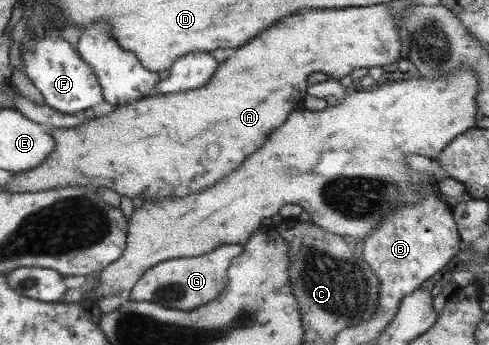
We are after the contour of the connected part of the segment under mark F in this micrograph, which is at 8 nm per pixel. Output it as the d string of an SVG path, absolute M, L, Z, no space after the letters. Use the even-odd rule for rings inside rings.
M43 34L32 39L29 36L25 50L21 50L23 70L42 94L44 104L57 112L70 115L81 110L88 113L91 106L104 101L94 72L75 52L67 41L61 38L51 41ZM32 44L35 44L35 47Z

